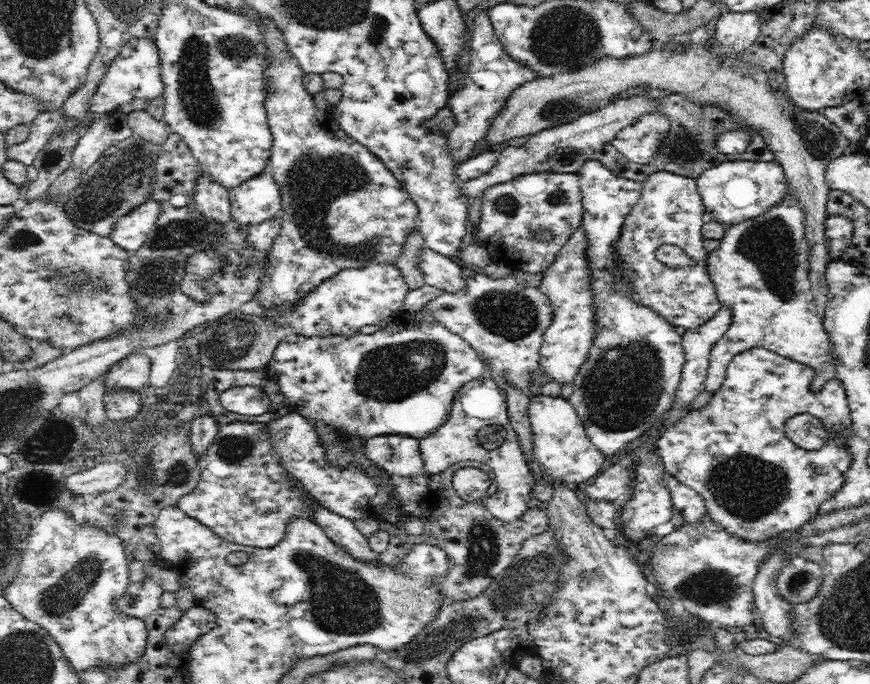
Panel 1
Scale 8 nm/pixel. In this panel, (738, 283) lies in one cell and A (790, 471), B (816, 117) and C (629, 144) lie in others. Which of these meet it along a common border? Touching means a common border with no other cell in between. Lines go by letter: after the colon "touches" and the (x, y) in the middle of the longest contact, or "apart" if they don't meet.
A: touches (768, 350)
B: touches (808, 252)
C: apart

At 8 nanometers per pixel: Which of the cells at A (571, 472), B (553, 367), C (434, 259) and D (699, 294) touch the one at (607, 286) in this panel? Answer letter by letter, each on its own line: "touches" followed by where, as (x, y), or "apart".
A: touches (585, 430)
B: touches (591, 300)
C: apart
D: touches (621, 268)

